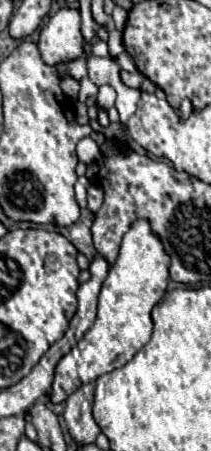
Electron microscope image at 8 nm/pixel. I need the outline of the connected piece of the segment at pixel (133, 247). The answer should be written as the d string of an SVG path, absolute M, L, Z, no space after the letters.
M138 219L130 225L128 233L122 239L120 253L116 263L110 267L110 273L102 285L98 297L98 317L94 325L84 333L68 355L64 355L56 367L56 377L52 385L52 401L64 401L78 383L96 381L100 375L126 365L146 341L150 341L154 323L152 323L152 307L164 297L170 275L170 257L164 251L162 241L152 233L150 221Z

